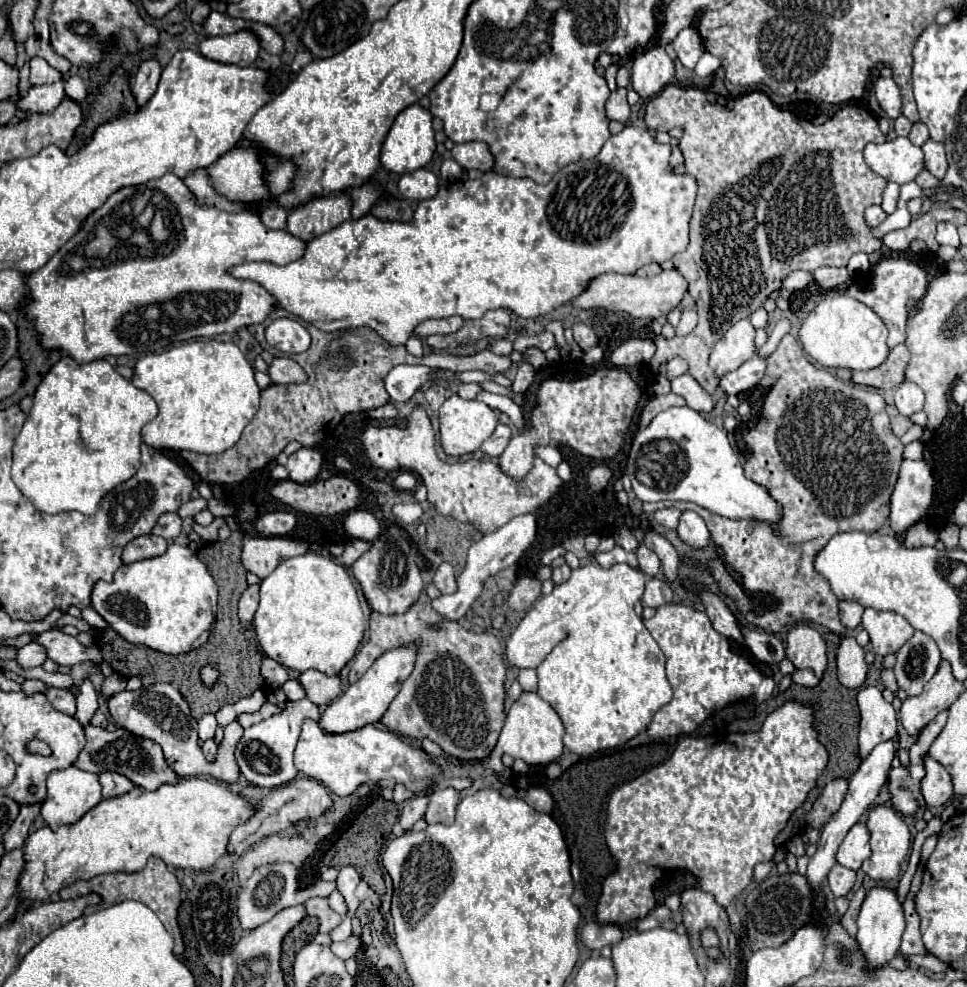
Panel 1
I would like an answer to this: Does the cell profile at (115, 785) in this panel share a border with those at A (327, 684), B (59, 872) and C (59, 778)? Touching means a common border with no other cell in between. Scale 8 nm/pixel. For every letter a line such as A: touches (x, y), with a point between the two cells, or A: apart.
A: apart
B: touches (119, 795)
C: touches (100, 787)

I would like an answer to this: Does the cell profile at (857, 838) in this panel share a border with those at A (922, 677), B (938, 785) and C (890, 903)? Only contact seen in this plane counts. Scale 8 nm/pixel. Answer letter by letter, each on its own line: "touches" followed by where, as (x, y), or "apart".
A: apart
B: apart
C: apart

